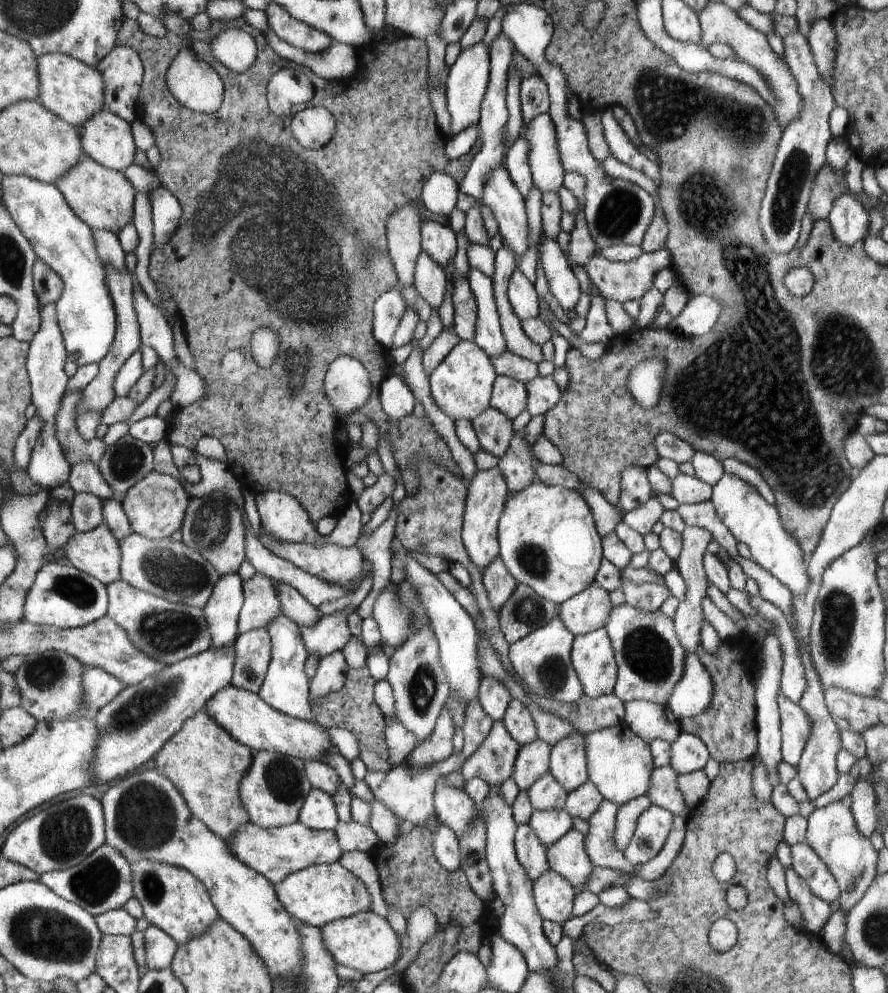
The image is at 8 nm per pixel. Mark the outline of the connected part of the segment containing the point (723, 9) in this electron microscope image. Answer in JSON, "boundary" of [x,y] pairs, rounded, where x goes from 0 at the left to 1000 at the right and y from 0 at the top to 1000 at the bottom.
{"boundary":[[[798,2],[789,11],[785,12],[791,31],[793,46],[802,43],[818,43],[829,54],[833,61],[841,62],[845,66],[854,69],[863,79],[868,92],[877,103],[869,108],[873,113],[875,124],[883,131],[895,122],[903,107],[903,100],[900,98],[898,83],[890,73],[884,60],[876,58],[868,49],[859,32],[851,30],[841,22],[838,22],[825,10],[822,10],[815,2]]]}

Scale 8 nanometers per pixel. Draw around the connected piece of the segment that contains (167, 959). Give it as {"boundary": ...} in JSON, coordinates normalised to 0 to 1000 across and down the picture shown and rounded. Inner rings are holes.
{"boundary":[[[173,932],[167,933],[161,942],[166,977],[182,977],[191,974],[200,954],[197,947]]]}

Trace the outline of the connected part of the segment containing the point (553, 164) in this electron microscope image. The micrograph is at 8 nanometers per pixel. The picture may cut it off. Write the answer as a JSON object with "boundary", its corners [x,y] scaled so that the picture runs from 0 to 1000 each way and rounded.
{"boundary":[[[613,114],[604,117],[599,122],[595,123],[595,125],[590,124],[586,139],[590,139],[595,144],[595,167],[598,171],[598,178],[600,181],[600,185],[604,189],[606,189],[608,194],[614,194],[619,191],[628,191],[628,188],[633,182],[633,177],[635,175],[635,171],[630,165],[630,155],[626,149],[626,132],[624,129],[624,124],[622,118],[618,114]]]}

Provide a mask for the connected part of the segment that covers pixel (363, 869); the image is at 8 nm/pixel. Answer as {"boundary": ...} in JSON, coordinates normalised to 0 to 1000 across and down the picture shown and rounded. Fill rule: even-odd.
{"boundary":[[[394,857],[380,867],[411,890],[418,904],[417,917],[435,925],[438,922],[438,914],[429,897],[427,878],[420,862],[408,857]]]}

